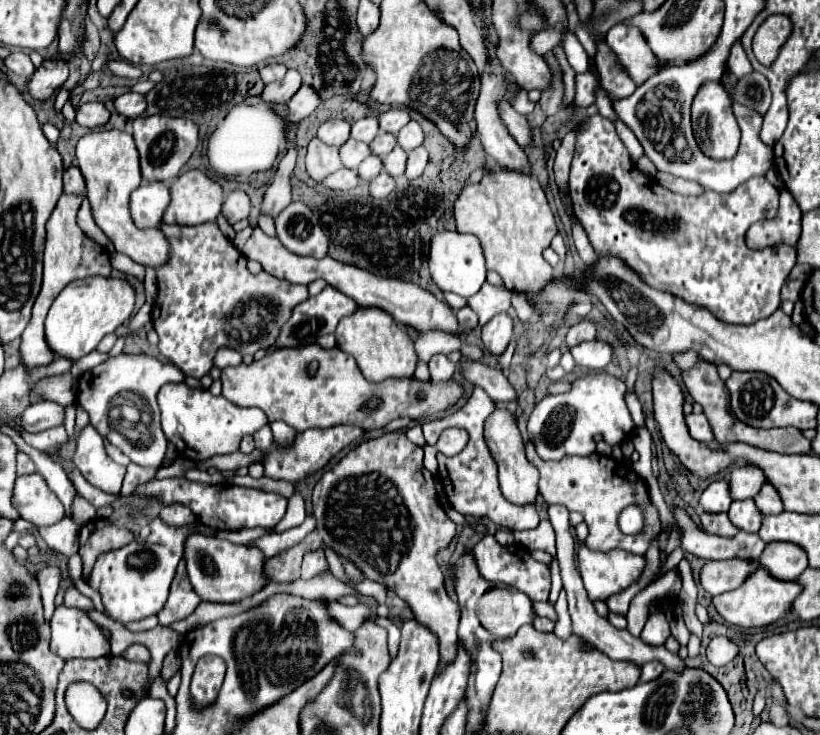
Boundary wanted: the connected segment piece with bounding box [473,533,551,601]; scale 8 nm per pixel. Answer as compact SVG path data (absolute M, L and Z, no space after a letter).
M485 535L475 547L473 547L473 555L477 559L477 567L483 579L491 581L491 583L503 583L509 587L515 587L519 591L523 591L531 601L547 601L549 599L549 591L551 591L551 577L549 577L549 567L535 561L531 557L531 553L523 547L523 545L509 545L503 547L497 543L497 539L493 535Z

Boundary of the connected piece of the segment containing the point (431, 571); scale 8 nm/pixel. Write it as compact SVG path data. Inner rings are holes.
M403 431L359 443L337 465L325 471L313 489L317 529L297 547L281 551L277 557L269 557L263 573L267 581L289 583L295 579L307 549L319 549L323 545L335 549L345 559L353 561L365 573L365 579L393 589L411 607L417 623L423 623L423 627L439 639L439 673L455 659L459 649L457 625L461 609L457 602L447 597L443 589L445 577L435 561L437 551L447 547L453 539L455 523L441 507L439 495L435 493L435 477L425 469L423 457L423 449L411 443Z

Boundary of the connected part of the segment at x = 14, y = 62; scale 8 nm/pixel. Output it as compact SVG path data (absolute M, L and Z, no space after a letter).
M13 51L9 57L3 59L3 65L5 65L7 71L17 73L17 75L23 75L23 77L29 77L35 71L29 55L23 53L23 51Z

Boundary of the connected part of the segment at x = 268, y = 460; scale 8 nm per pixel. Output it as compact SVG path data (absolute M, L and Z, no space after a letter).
M265 425L261 427L253 439L255 439L255 447L263 449L264 458L261 460L265 475L273 477L273 479L285 479L285 481L299 481L319 469L323 469L331 457L335 457L343 447L351 445L355 439L363 437L363 429L361 427L349 427L349 425L337 425L331 429L307 429L303 433L296 435L295 441L289 447L278 446L271 435L271 427Z

